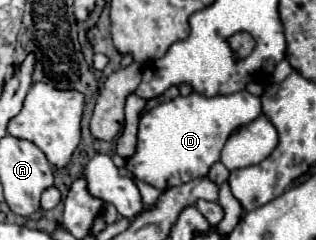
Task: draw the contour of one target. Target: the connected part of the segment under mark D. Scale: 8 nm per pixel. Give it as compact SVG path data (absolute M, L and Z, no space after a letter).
M238 91L226 97L218 95L210 99L196 93L190 93L188 97L176 97L142 115L138 147L132 163L126 159L126 169L138 181L162 191L166 187L180 185L180 181L186 183L196 177L204 177L220 159L220 151L226 139L242 125L254 121L260 113L260 99L248 91Z

